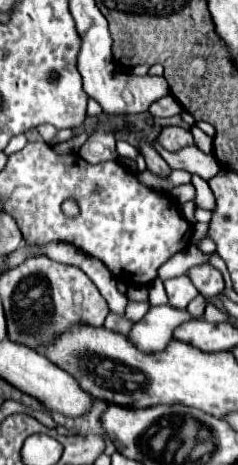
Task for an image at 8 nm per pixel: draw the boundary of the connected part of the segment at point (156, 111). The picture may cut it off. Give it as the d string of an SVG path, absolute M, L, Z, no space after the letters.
M167 95L163 99L157 99L151 107L149 107L149 113L153 117L173 117L173 115L179 115L183 111L183 107L179 105L179 101L175 101L175 97Z

